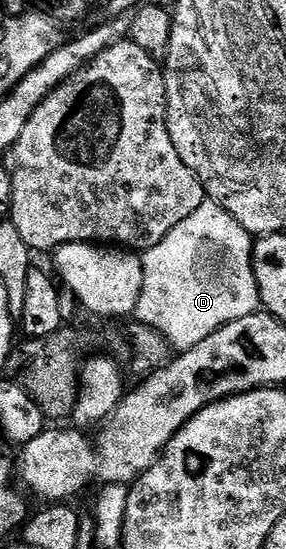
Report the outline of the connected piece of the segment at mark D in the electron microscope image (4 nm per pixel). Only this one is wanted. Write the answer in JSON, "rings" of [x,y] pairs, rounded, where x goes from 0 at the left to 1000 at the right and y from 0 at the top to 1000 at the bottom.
{"rings":[[[745,364],[706,368],[699,379],[685,379],[685,386],[671,386],[671,393],[657,393],[657,401],[615,408],[615,415],[601,415],[601,423],[587,423],[587,430],[573,430],[573,437],[559,437],[559,444],[545,444],[528,455],[507,457],[493,464],[493,474],[503,488],[503,517],[490,525],[490,546],[476,554],[469,572],[479,585],[503,588],[507,594],[531,596],[545,605],[559,605],[580,614],[580,621],[612,639],[633,641],[699,627],[699,619],[727,619],[727,612],[741,612],[741,605],[755,605],[783,590],[811,590],[811,583],[853,583],[853,576],[906,570],[909,545],[895,503],[888,501],[888,441],[881,439],[881,428],[766,368]]]}

